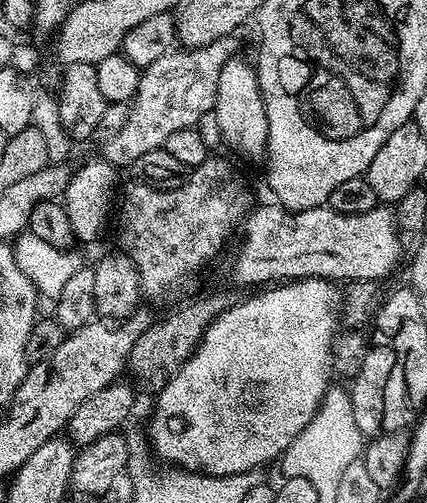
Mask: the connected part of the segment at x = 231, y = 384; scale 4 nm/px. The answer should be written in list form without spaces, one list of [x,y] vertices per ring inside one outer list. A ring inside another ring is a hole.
[[[298,279],[269,286],[259,293],[252,293],[245,303],[233,302],[206,330],[196,346],[196,352],[172,374],[167,385],[155,396],[156,408],[152,411],[152,420],[148,423],[148,439],[152,447],[165,459],[165,464],[176,469],[196,471],[199,475],[242,475],[252,473],[255,467],[263,463],[279,460],[285,449],[291,445],[303,431],[313,414],[321,406],[324,395],[330,386],[328,371],[333,370],[332,349],[338,334],[338,312],[342,307],[342,291],[331,279]]]

